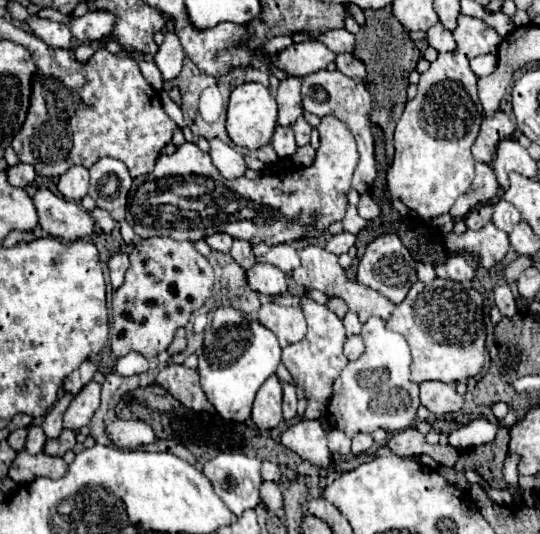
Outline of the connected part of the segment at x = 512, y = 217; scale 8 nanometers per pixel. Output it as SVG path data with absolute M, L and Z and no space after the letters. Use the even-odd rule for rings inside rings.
M504 198L498 200L494 206L492 224L496 224L496 228L500 228L504 232L512 232L518 222L522 222L522 214L518 212L518 208L514 204L506 202Z

